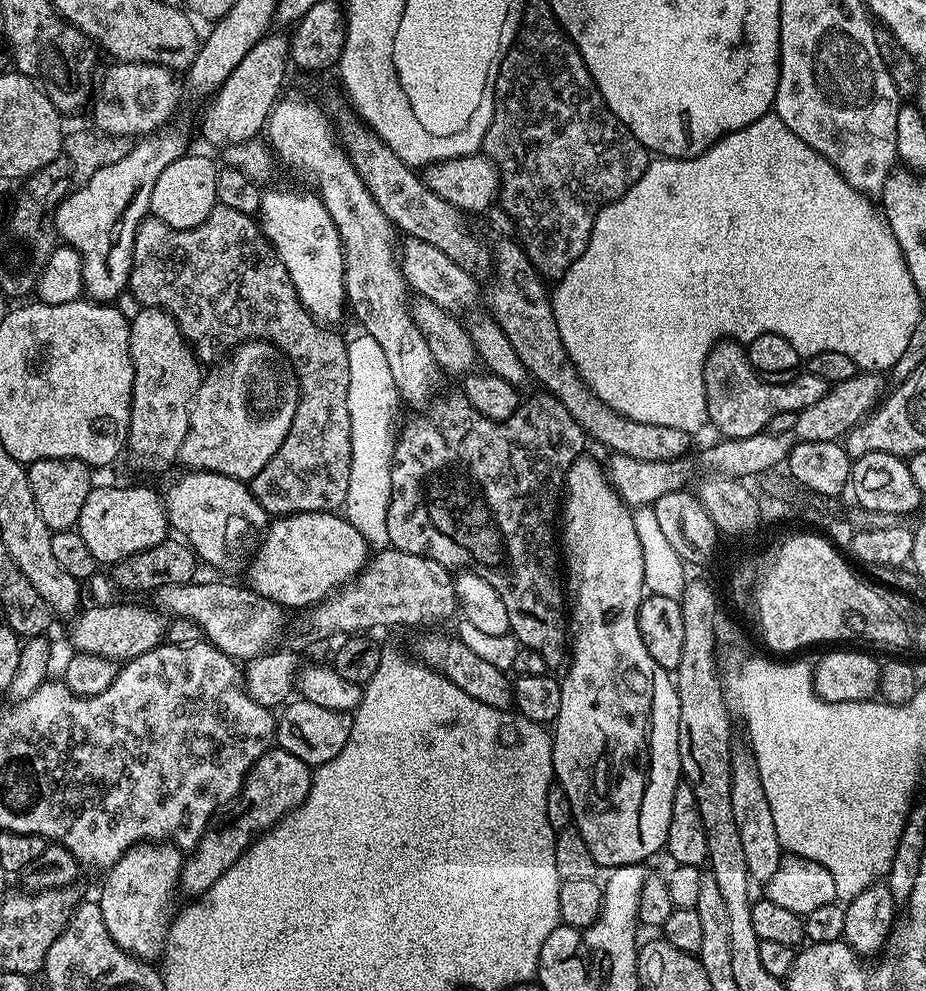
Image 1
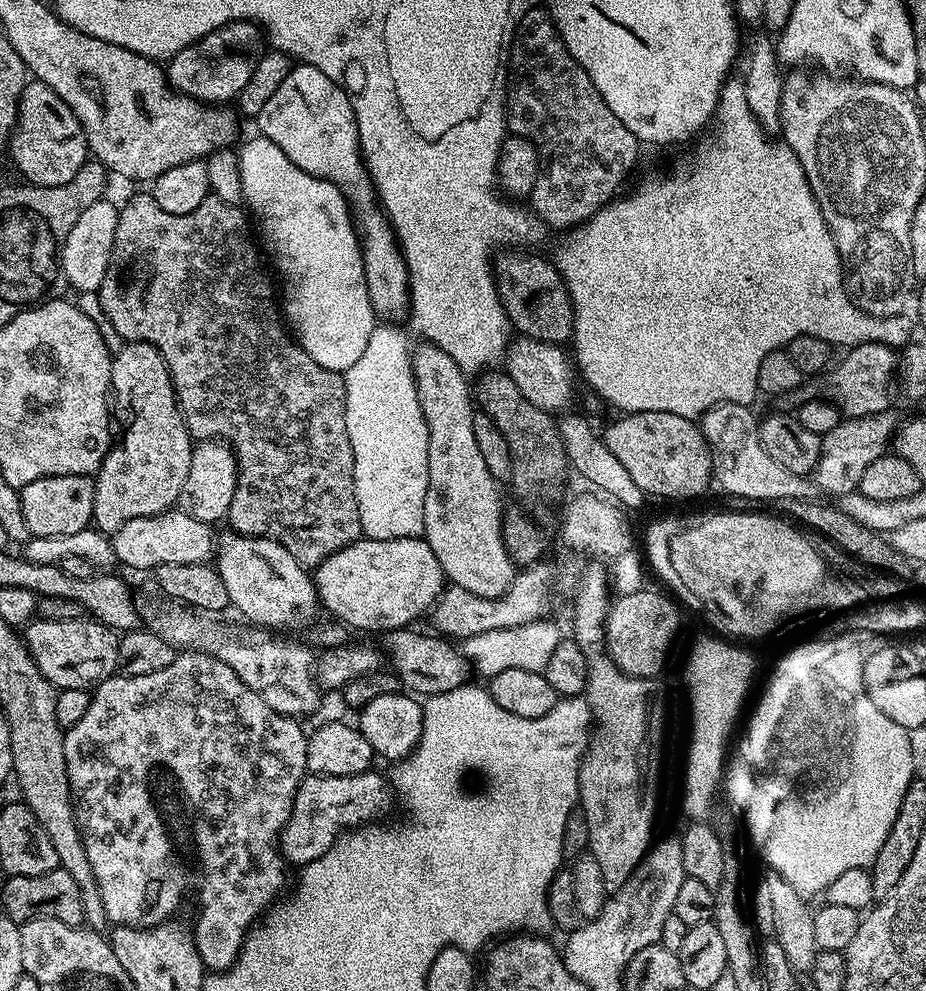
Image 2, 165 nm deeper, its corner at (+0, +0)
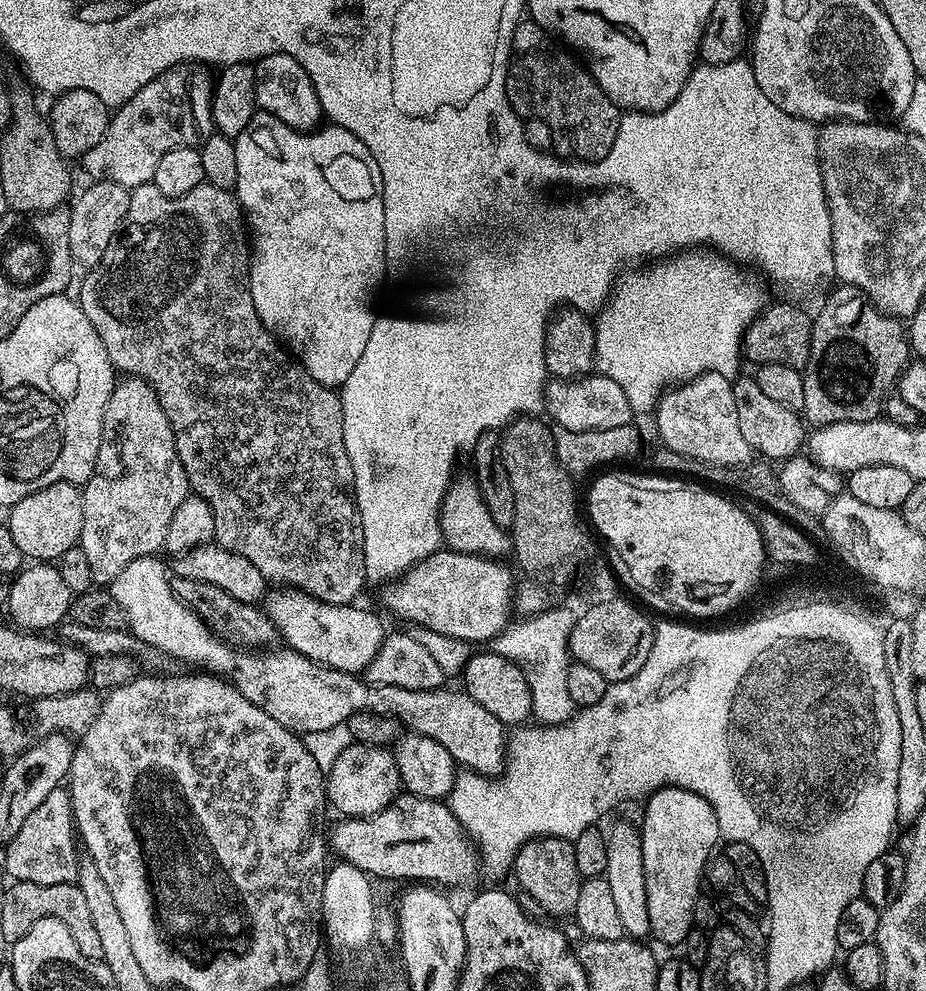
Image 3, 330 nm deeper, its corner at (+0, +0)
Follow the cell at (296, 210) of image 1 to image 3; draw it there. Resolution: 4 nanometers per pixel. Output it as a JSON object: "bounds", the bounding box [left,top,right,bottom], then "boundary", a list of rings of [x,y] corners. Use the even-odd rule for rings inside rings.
{"bounds":[234,111,386,390],"boundary":[[[257,111],[252,120],[242,130],[242,134],[234,137],[236,153],[238,154],[238,182],[234,189],[241,213],[250,233],[250,263],[248,265],[248,285],[250,298],[254,298],[254,310],[267,332],[277,337],[279,343],[298,361],[300,367],[306,369],[310,378],[322,386],[336,390],[350,378],[354,366],[358,366],[358,358],[362,358],[362,350],[366,350],[366,341],[370,338],[370,330],[374,330],[374,322],[378,315],[376,308],[376,291],[386,280],[386,210],[384,196],[380,193],[380,182],[376,171],[376,163],[350,130],[342,130],[335,126],[317,127],[311,132],[299,132],[286,122],[278,122],[269,112]]]}

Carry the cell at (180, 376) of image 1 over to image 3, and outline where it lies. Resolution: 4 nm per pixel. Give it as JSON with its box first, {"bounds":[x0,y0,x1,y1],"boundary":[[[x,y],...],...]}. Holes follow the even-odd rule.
{"bounds":[78,379,190,585],"boundary":[[[121,379],[110,394],[110,402],[106,402],[104,411],[102,442],[98,446],[96,465],[82,491],[82,534],[78,547],[86,550],[93,585],[111,585],[118,574],[122,574],[122,570],[130,566],[130,562],[143,556],[155,556],[164,548],[166,530],[170,530],[170,518],[174,518],[174,510],[182,506],[190,489],[186,470],[178,458],[174,430],[152,386],[144,380]]]}

